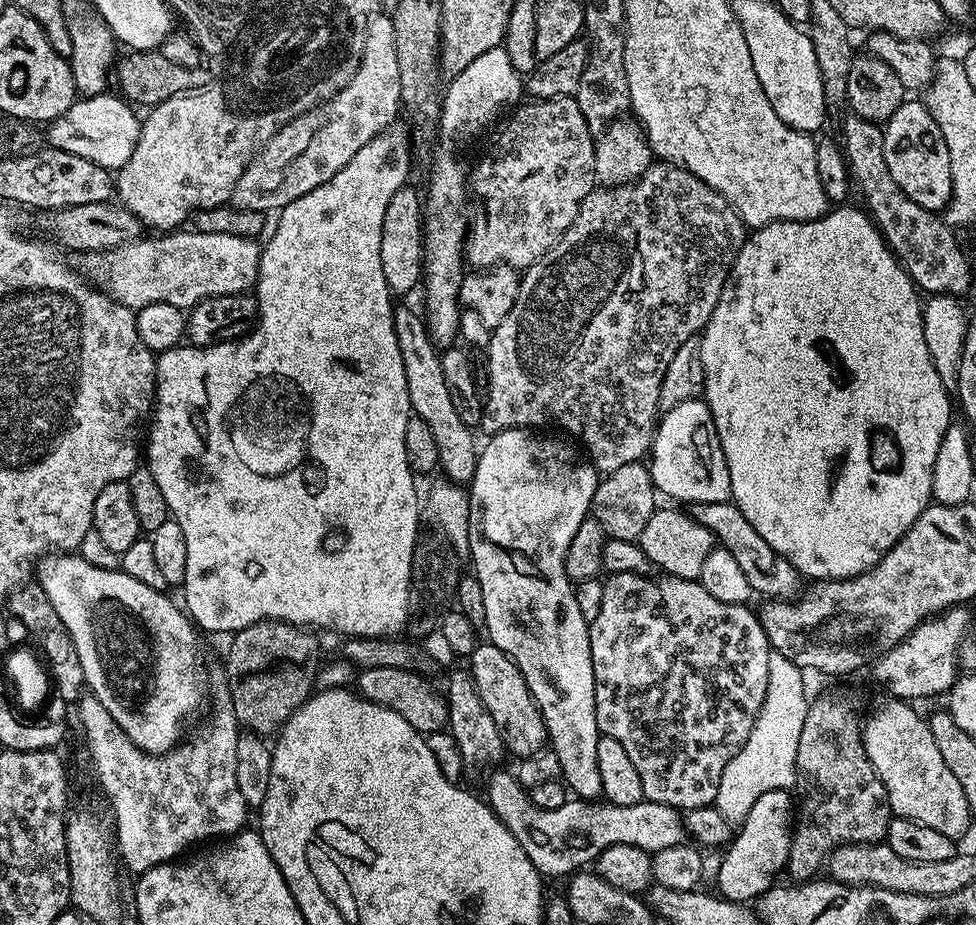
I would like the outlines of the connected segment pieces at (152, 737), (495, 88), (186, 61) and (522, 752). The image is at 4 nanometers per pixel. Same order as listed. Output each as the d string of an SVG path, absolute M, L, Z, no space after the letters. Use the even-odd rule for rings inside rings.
M48 554L39 561L38 583L46 590L46 598L54 602L54 610L58 610L58 618L62 618L62 626L70 634L74 642L74 650L78 650L78 662L82 662L82 674L87 691L102 702L102 706L122 726L122 730L136 746L152 756L161 756L163 752L171 752L177 744L181 743L185 735L184 723L188 720L188 715L200 704L200 699L204 696L204 684L200 681L200 636L195 624L192 623L187 611L179 603L176 604L168 597L167 591L159 592L150 586L145 586L143 582L138 582L138 578L130 578L130 574L120 571L119 567L99 568L91 564L86 558L79 554Z
M504 47L491 48L482 54L478 54L478 58L474 58L474 62L470 62L470 66L466 66L461 72L455 73L451 77L452 80L442 92L440 101L440 122L438 132L444 136L476 136L483 128L488 128L496 120L496 115L500 112L503 104L512 104L516 106L521 103L522 97L522 73L514 66L514 62L510 62L510 54Z
M182 34L169 35L157 48L145 52L132 50L124 55L115 61L114 84L120 87L120 92L126 99L133 100L136 104L158 105L172 95L185 92L194 81L192 51Z
M490 642L477 643L470 657L472 681L478 690L478 698L490 710L490 718L494 718L494 726L498 726L498 734L504 739L504 747L516 758L523 758L541 751L548 739L548 731L540 713L540 707L526 686L526 678L518 670L514 661L501 648Z

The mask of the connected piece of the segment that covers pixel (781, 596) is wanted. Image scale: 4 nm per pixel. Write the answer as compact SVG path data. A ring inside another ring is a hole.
M728 500L693 504L690 514L712 532L719 547L730 550L730 554L734 554L738 567L742 569L742 574L746 574L746 582L750 582L753 593L760 595L761 592L762 595L768 596L764 598L769 601L795 600L801 595L800 571L789 560L778 555L774 546L770 546L770 542L766 542L766 538L762 538L762 534L758 534L758 530L754 530L754 526L750 526L750 522L746 522L746 514L742 514L742 510L738 510L736 504Z

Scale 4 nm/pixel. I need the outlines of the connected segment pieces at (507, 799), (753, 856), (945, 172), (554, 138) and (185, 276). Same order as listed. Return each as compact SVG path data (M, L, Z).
M511 771L496 772L489 778L486 803L506 826L506 830L510 830L514 838L518 838L518 846L526 850L530 862L544 878L567 878L573 872L591 865L602 850L615 844L638 846L654 853L666 850L666 846L683 844L686 840L681 809L653 800L643 800L641 804L634 806L618 806L607 802L569 798L562 806L546 810L534 806L534 802L528 797L528 789L522 787Z
M782 788L766 790L766 794L762 794L762 798L749 807L748 817L727 845L728 853L716 872L719 895L725 898L756 898L767 888L773 887L777 883L776 875L787 869L793 831L793 793Z
M908 98L898 106L898 110L894 110L883 129L886 170L890 170L890 178L894 178L894 182L898 182L904 193L918 202L918 206L937 214L943 213L952 197L952 175L950 150L946 138L942 138L940 124L934 122L924 103Z
M559 96L549 100L533 99L528 103L532 104L521 103L513 111L517 112L497 138L496 149L486 153L470 172L470 196L474 207L470 212L464 254L467 263L476 270L492 268L495 264L508 264L523 270L541 260L560 241L562 234L570 230L582 202L598 184L596 140L575 98Z
M172 230L167 234L150 234L154 236L144 234L139 239L126 241L107 251L89 251L83 271L113 300L133 310L145 308L147 304L154 302L170 302L170 306L190 310L207 297L230 296L234 293L251 291L255 287L260 266L261 245L253 237L184 231Z

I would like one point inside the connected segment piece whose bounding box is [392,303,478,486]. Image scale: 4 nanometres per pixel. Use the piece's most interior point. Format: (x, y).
(457, 450)

